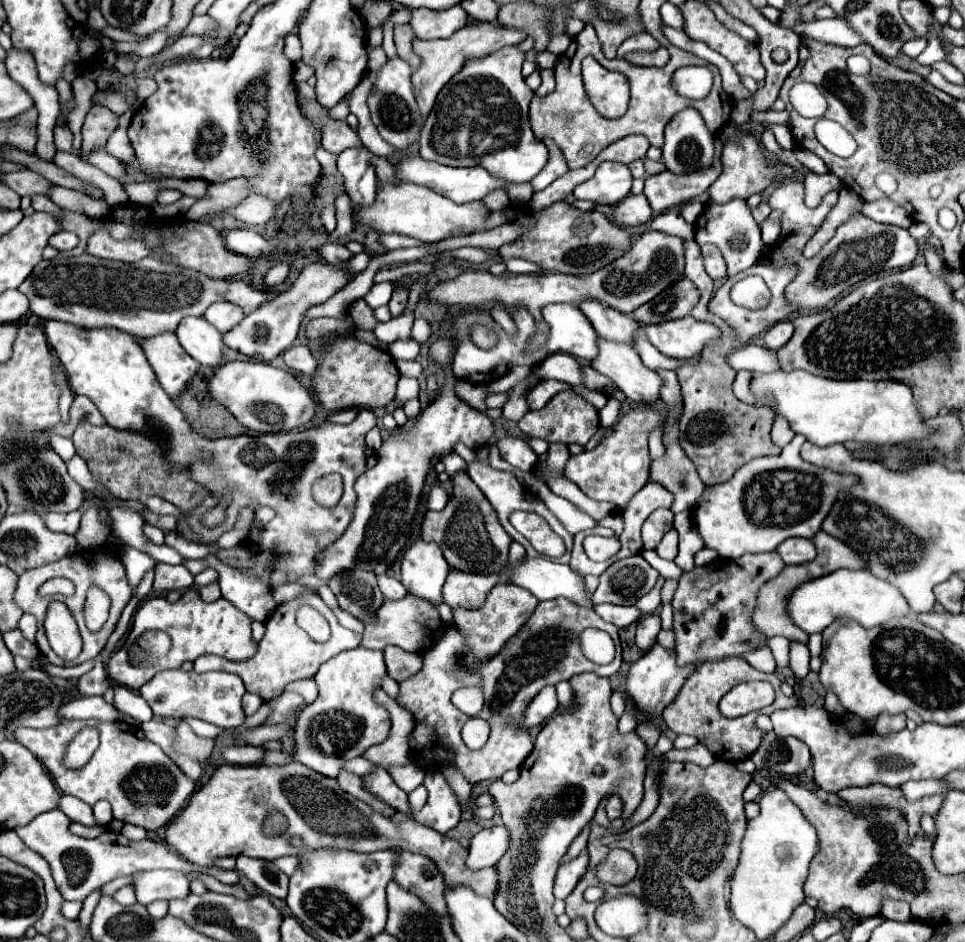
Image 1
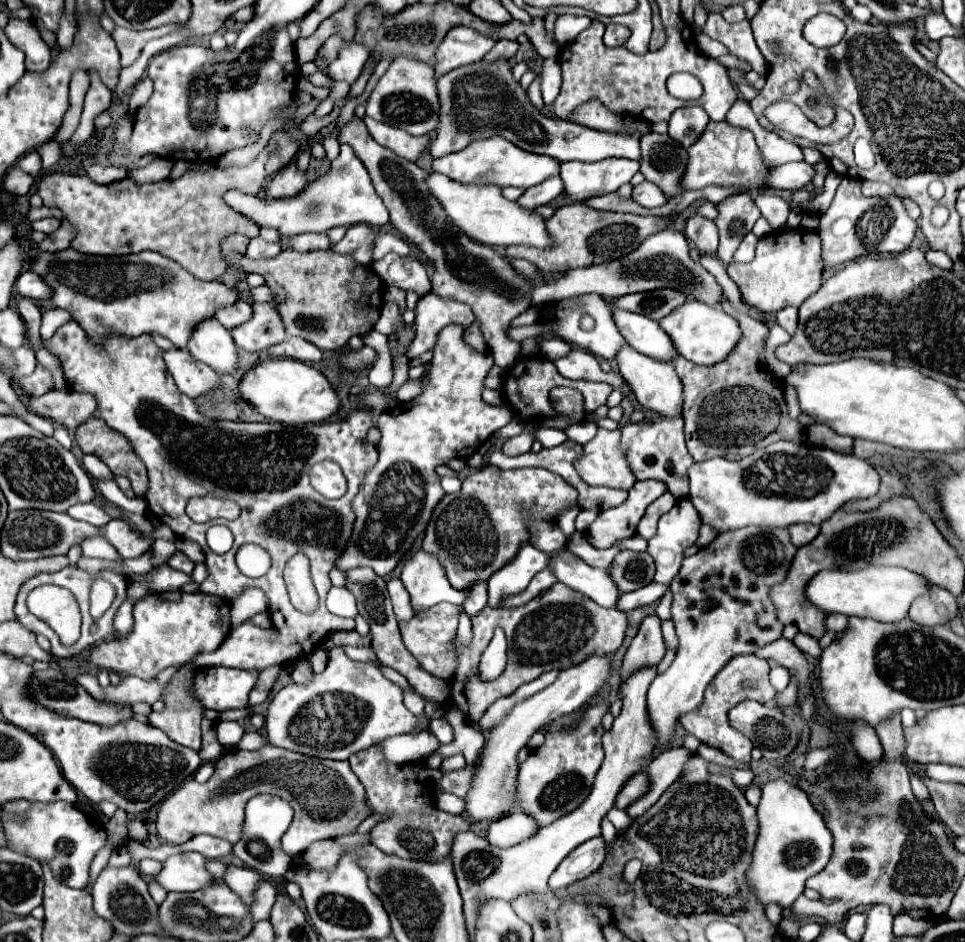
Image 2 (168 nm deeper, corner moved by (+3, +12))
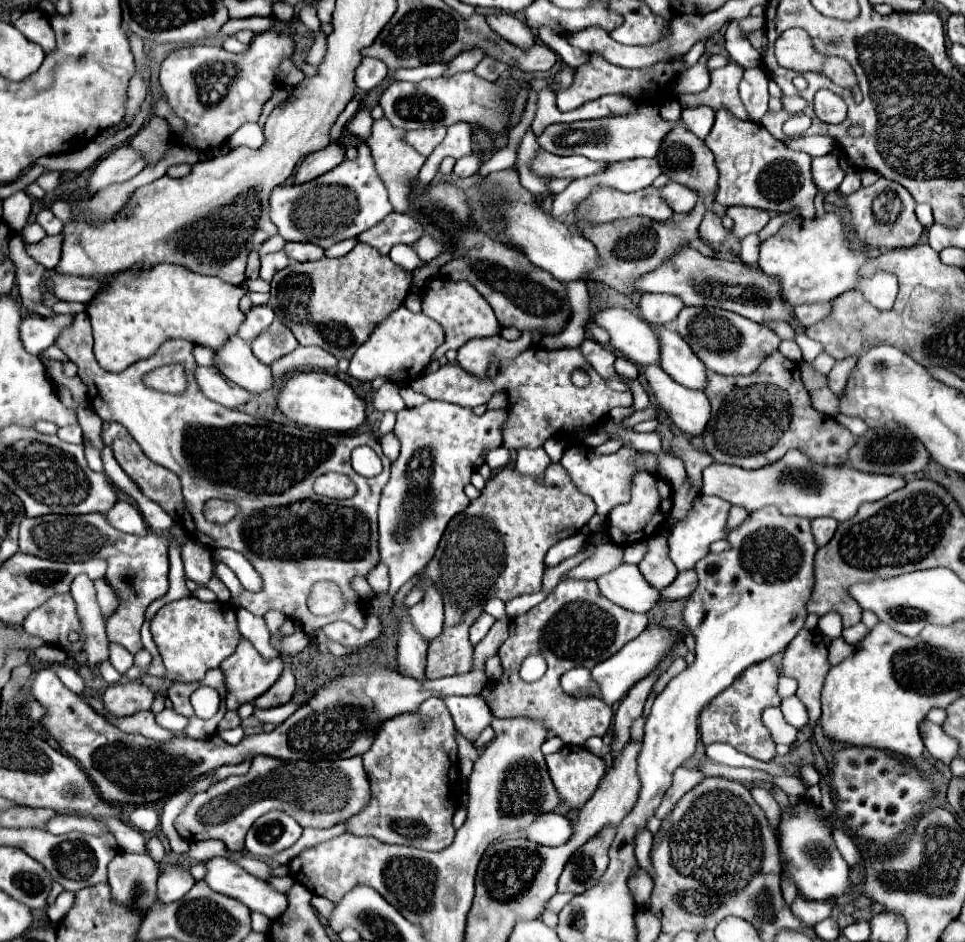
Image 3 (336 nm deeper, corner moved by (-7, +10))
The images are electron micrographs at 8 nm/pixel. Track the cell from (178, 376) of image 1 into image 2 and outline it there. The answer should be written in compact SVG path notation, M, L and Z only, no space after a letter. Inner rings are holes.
M168 350L164 352L164 362L178 390L190 398L204 396L220 386L220 376L212 368L206 368L206 364L194 360L188 350Z

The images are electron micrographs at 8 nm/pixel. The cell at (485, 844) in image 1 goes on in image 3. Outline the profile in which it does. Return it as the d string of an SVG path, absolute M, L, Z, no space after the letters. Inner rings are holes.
M544 812L544 814L538 814L536 820L524 832L530 842L542 844L542 846L560 846L570 838L572 828L566 816L558 812Z

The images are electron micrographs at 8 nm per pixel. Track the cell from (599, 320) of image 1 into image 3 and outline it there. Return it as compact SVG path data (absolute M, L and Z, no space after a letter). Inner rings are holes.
M654 326L660 344L660 366L686 388L702 390L706 366L696 358L684 338L670 326Z

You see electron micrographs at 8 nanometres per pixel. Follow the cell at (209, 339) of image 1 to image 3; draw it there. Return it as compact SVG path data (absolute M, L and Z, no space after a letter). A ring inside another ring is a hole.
M230 336L224 346L214 350L214 366L230 382L256 394L268 390L274 384L270 368L262 364L250 350L248 342L238 336Z

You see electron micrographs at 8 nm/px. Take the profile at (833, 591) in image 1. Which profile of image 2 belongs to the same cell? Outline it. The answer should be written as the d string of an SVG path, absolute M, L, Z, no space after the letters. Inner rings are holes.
M868 566L856 572L844 570L822 570L818 572L808 588L806 596L818 608L830 614L846 614L872 618L878 622L898 622L908 616L910 604L928 592L928 580L922 574L916 574L906 568L890 568L890 566Z

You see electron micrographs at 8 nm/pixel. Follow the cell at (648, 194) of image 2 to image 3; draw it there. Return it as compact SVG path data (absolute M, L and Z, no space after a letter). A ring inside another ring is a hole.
M668 182L664 188L660 188L660 196L674 212L688 212L696 204L696 192L676 182Z

